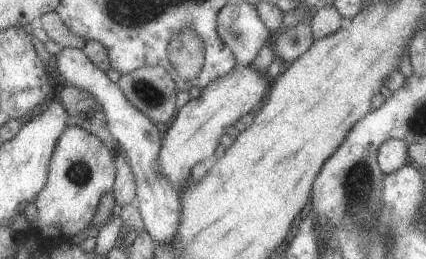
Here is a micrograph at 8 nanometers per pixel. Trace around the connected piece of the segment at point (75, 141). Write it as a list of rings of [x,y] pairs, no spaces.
[[[75,123],[67,126],[65,133],[61,135],[58,141],[57,149],[51,160],[49,181],[35,203],[33,203],[40,211],[37,223],[39,229],[36,234],[43,235],[47,242],[55,239],[55,241],[63,243],[70,241],[73,237],[77,237],[94,221],[103,196],[115,191],[117,177],[118,167],[115,164],[114,151],[107,147],[107,144],[98,135],[79,127]]]

